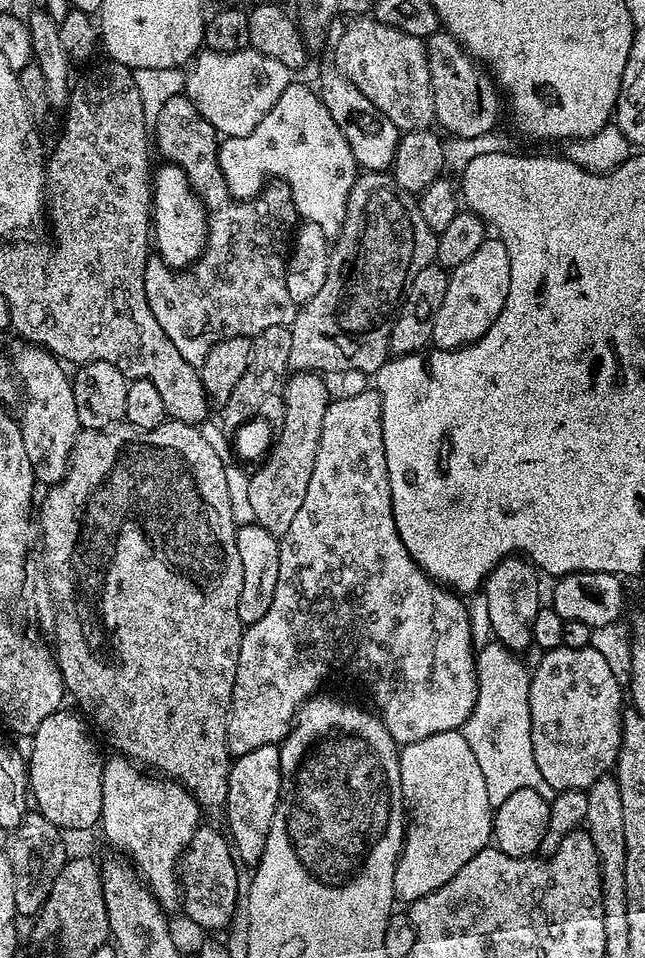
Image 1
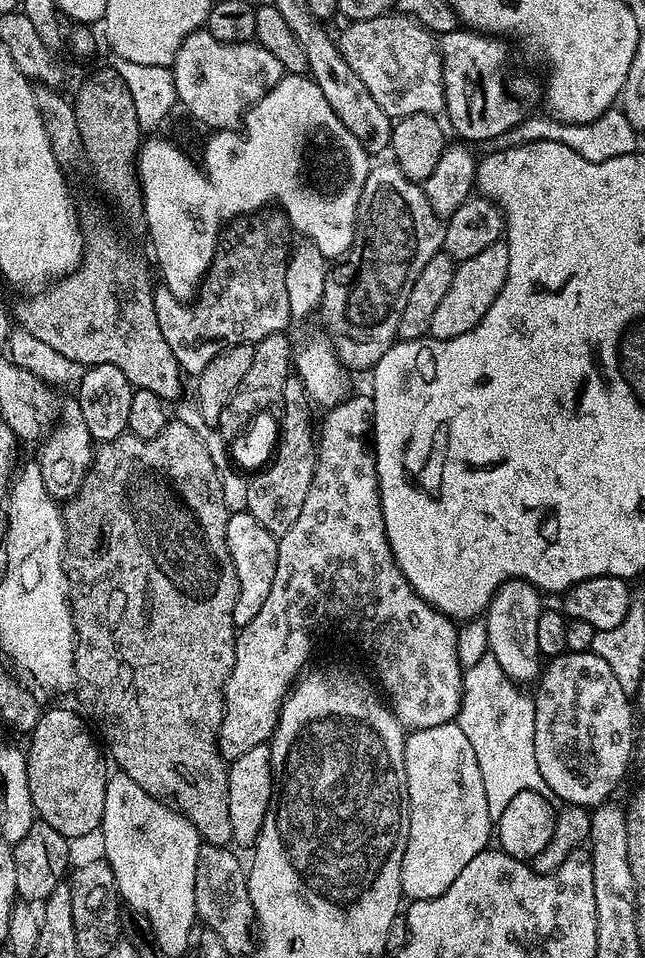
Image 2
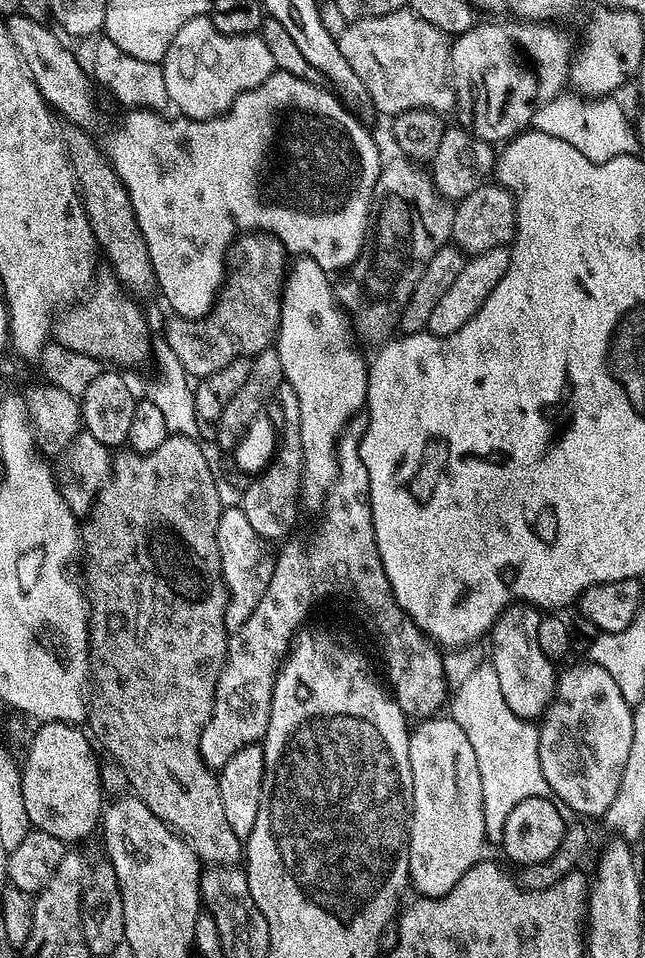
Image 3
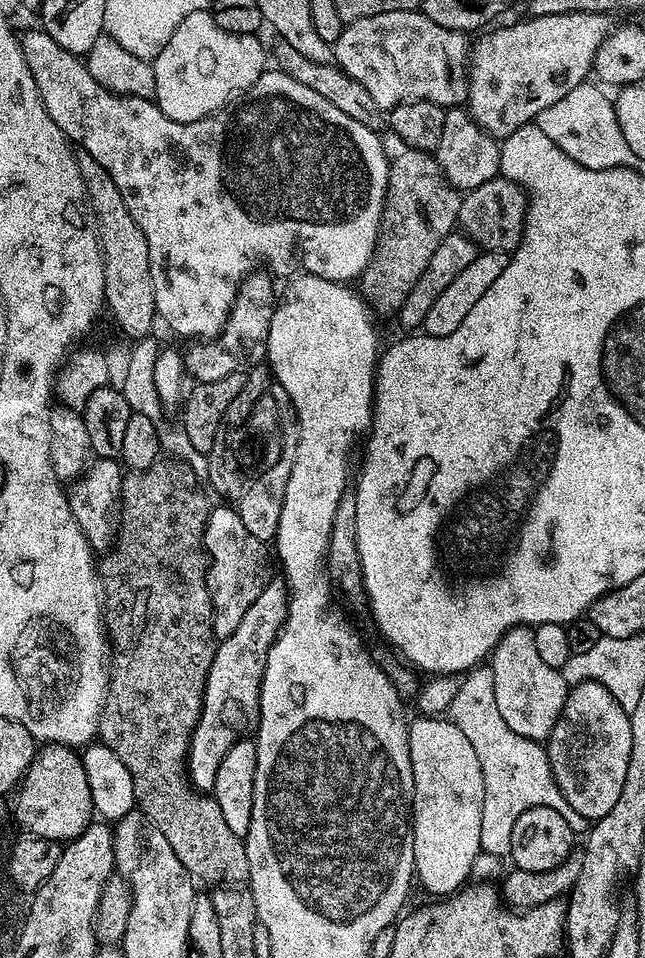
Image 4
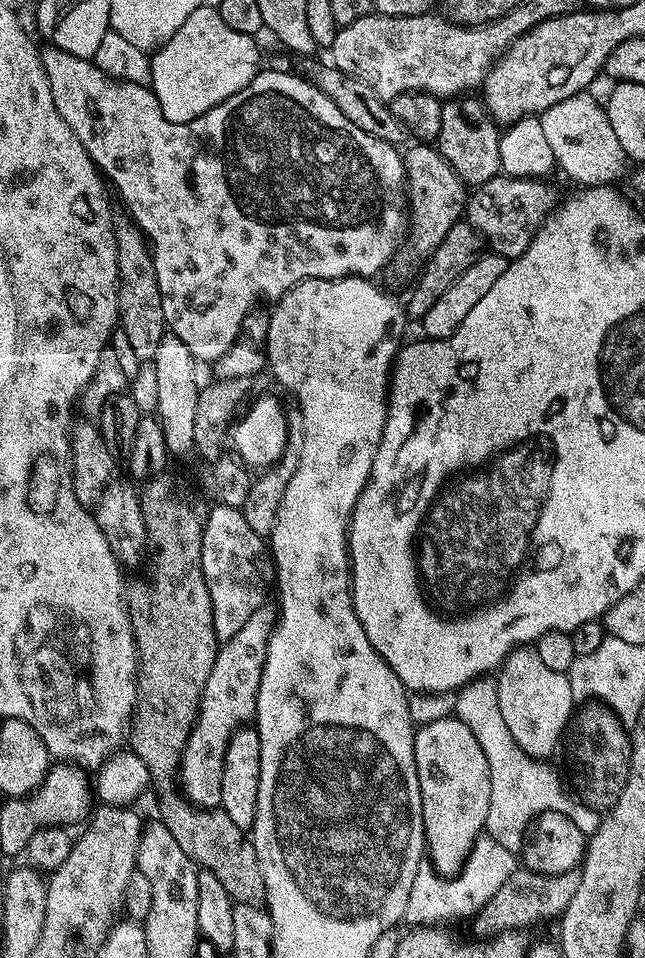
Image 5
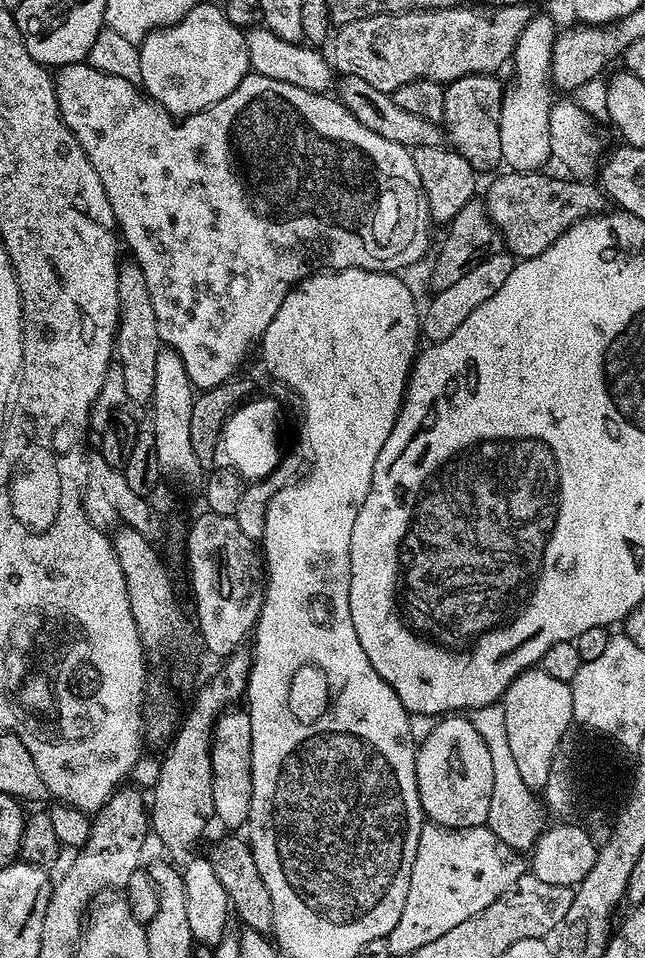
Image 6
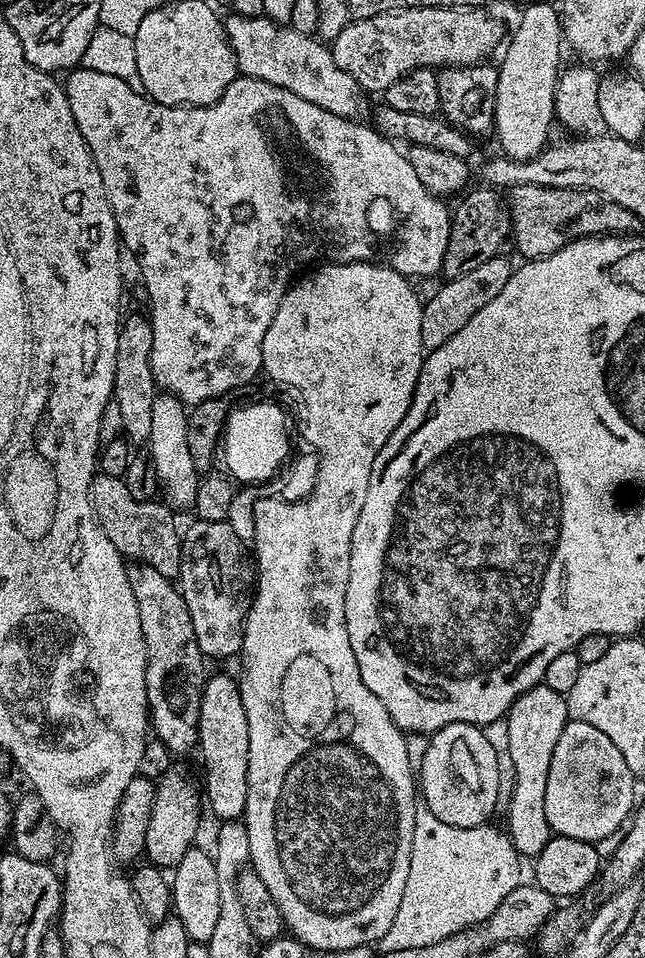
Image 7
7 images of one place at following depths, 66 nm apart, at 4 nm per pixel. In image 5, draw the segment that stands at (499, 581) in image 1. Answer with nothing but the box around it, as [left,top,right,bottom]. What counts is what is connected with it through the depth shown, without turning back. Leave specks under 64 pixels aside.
[495,646,574,760]

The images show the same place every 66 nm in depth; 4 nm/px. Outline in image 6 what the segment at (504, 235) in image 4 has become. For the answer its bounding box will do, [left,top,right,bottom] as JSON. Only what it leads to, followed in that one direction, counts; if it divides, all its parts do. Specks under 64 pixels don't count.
[482,170,606,260]

